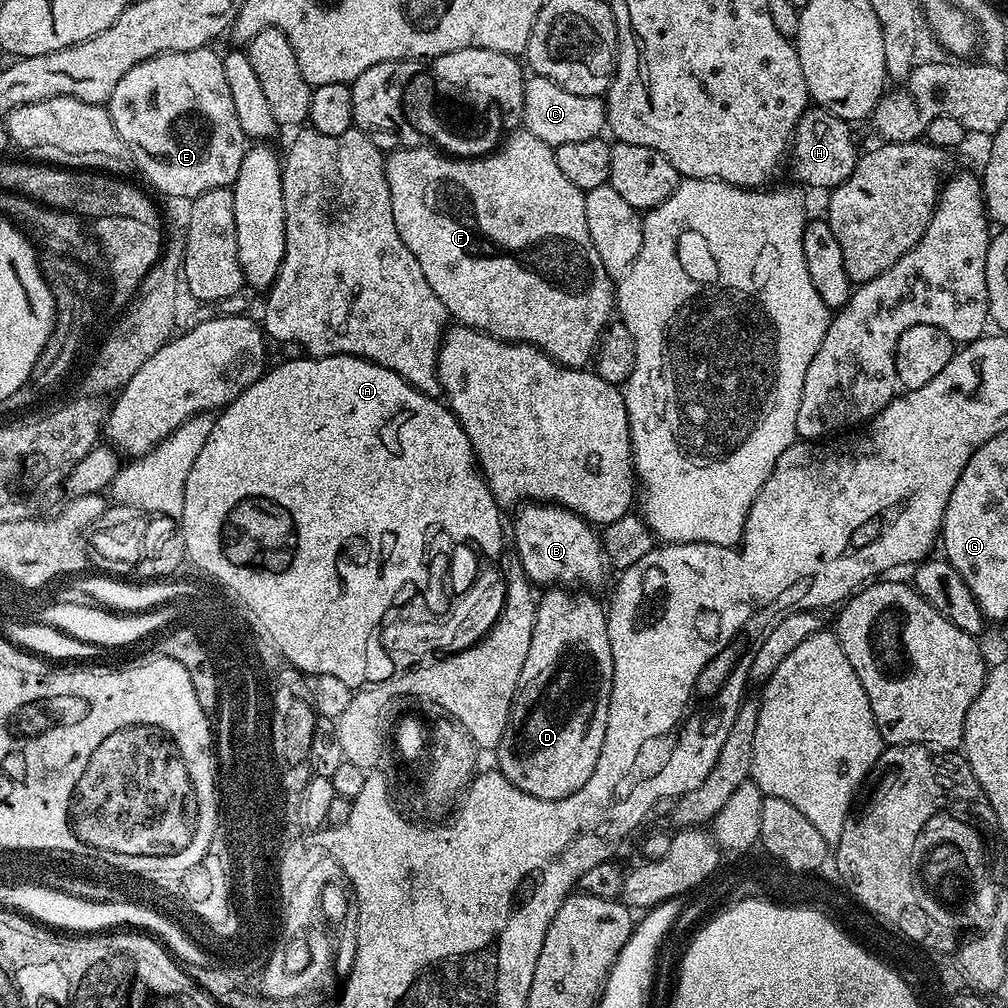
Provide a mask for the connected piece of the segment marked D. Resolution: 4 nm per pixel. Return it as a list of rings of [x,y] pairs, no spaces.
[[[552,586],[548,592],[539,597],[536,606],[536,621],[534,622],[534,638],[530,638],[530,654],[526,654],[526,666],[522,666],[522,674],[518,678],[516,693],[512,699],[512,713],[508,716],[508,725],[502,734],[499,744],[494,749],[494,755],[498,763],[498,771],[518,790],[526,790],[526,794],[534,794],[534,798],[543,800],[561,800],[574,790],[582,790],[586,782],[590,782],[590,774],[594,774],[594,766],[598,766],[598,754],[602,754],[602,742],[606,742],[606,718],[610,706],[610,694],[612,693],[612,679],[614,678],[614,654],[610,646],[610,634],[608,633],[608,618],[603,603],[595,600],[595,595],[575,596],[572,590],[565,590],[560,586]]]

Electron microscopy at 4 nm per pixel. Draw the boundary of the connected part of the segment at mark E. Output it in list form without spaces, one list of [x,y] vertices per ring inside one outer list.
[[[211,47],[185,52],[158,54],[146,62],[138,62],[114,86],[106,105],[110,118],[133,149],[141,148],[145,156],[140,160],[144,176],[160,192],[168,196],[191,198],[206,190],[227,188],[236,180],[246,151],[246,137],[238,126],[234,114],[234,101],[230,99],[230,86],[222,71],[222,56]]]

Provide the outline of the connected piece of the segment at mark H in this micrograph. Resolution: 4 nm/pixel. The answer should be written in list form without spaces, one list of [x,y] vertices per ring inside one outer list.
[[[819,106],[809,107],[802,114],[790,145],[792,176],[808,188],[831,190],[846,182],[857,162],[856,140],[852,137],[853,125],[849,121],[830,114]]]

